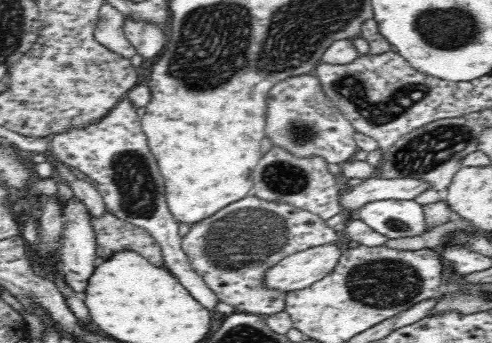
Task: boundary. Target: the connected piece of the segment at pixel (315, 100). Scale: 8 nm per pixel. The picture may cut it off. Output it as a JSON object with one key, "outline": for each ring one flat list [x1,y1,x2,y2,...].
{"outline":[[313,73,285,79,271,88,266,95,265,119,264,133,267,139,299,159,320,157,325,163,340,165,359,150,352,124,328,98]]}

